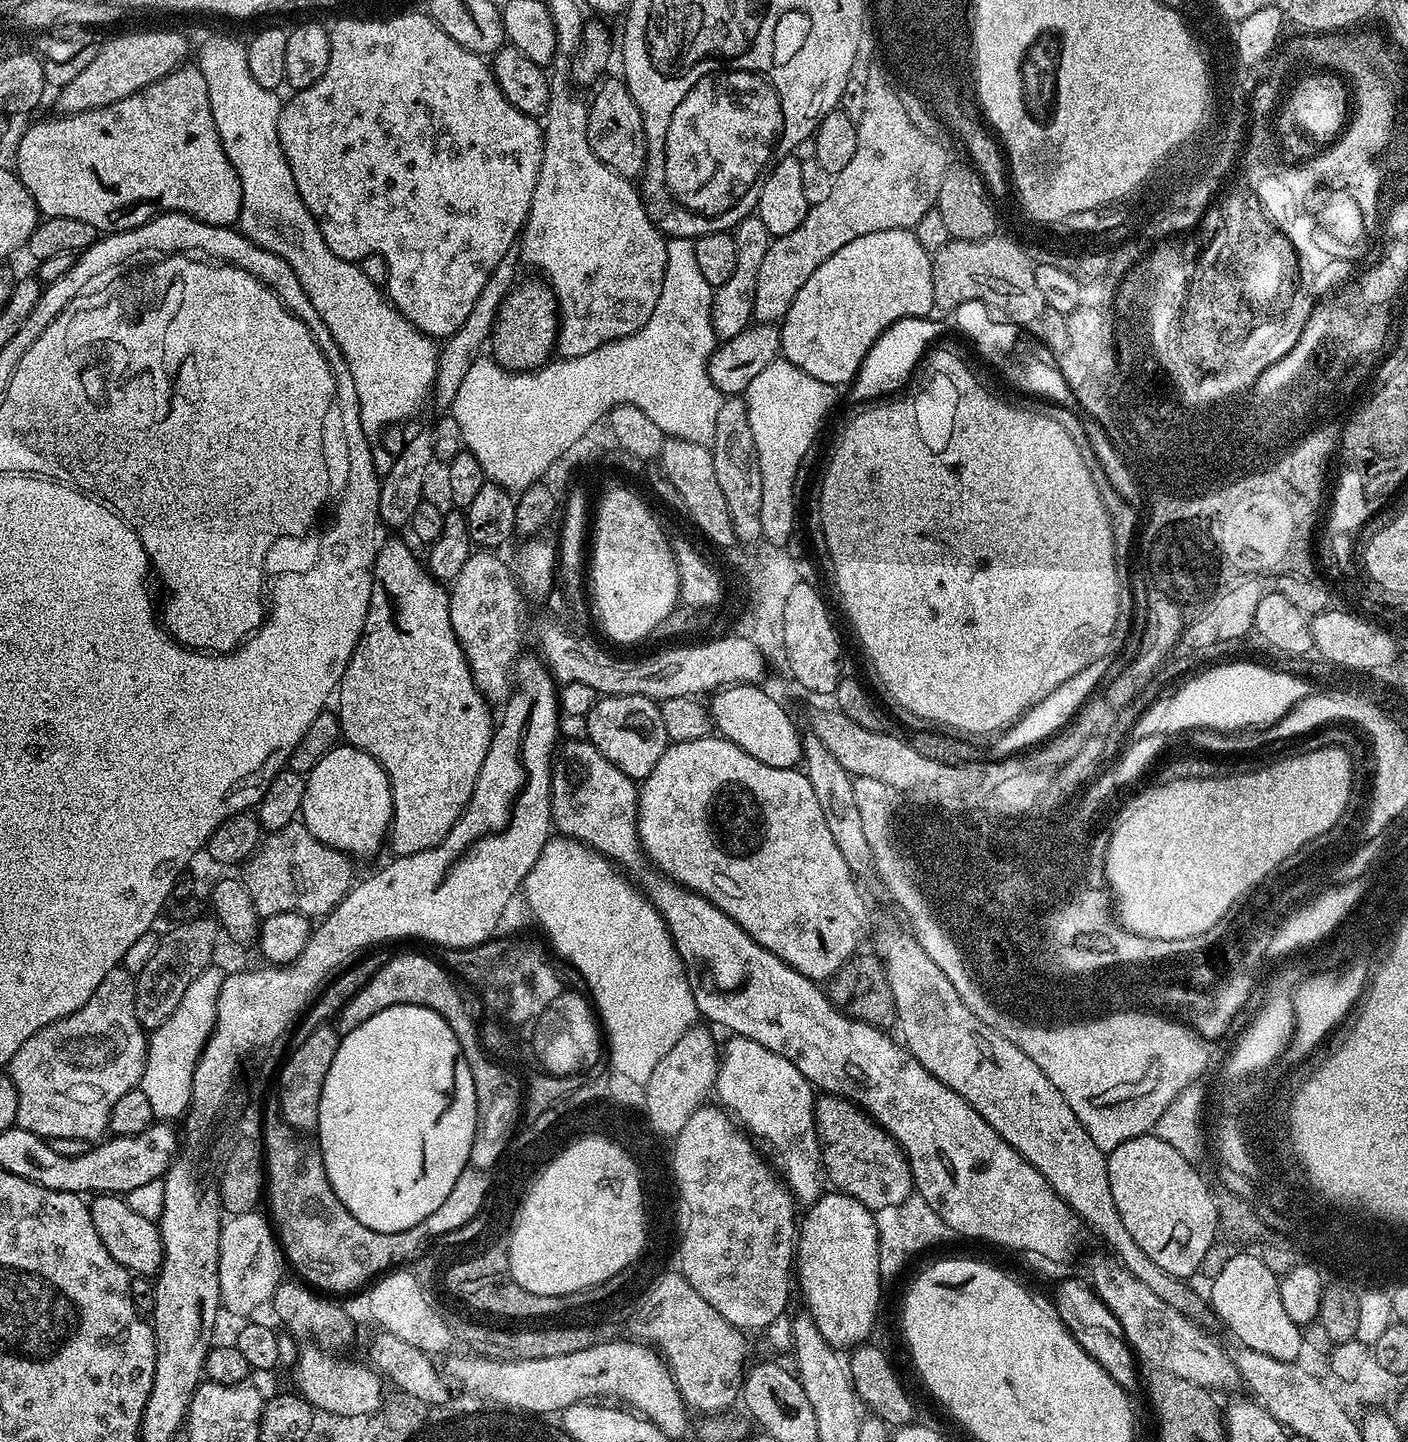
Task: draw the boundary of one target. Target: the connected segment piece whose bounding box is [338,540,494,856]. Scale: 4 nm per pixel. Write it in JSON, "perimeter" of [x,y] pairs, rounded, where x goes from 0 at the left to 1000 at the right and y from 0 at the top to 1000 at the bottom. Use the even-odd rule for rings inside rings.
{"perimeter":[[[276,374],[273,377],[272,375],[269,378],[267,384],[266,402],[269,407],[271,405],[276,410],[276,413],[278,415],[279,420],[281,421],[281,433],[284,436],[282,438],[264,438],[264,437],[259,437],[256,440],[256,445],[254,445],[251,454],[249,456],[249,459],[241,471],[240,478],[240,485],[241,483],[241,491],[240,490],[241,507],[244,512],[249,518],[263,523],[263,526],[266,526],[273,533],[273,535],[277,542],[277,548],[278,549],[277,588],[278,585],[279,592],[281,594],[290,594],[291,592],[297,592],[300,589],[305,589],[308,587],[313,585],[317,581],[317,578],[320,578],[320,576],[327,569],[330,560],[332,558],[334,553],[337,551],[337,545],[339,542],[339,537],[342,534],[342,528],[345,528],[345,523],[348,520],[348,515],[349,514],[351,507],[351,494],[349,497],[349,492],[347,492],[349,491],[347,486],[344,485],[344,482],[342,481],[338,475],[335,469],[335,465],[332,461],[332,457],[330,455],[330,451],[322,438],[322,434],[320,430],[320,420],[318,420],[319,408],[304,396],[303,393],[300,390],[299,386],[298,388],[284,374]]]}

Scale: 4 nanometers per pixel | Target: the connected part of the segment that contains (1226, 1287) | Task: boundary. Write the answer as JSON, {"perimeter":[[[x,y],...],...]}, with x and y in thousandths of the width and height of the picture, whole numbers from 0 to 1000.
{"perimeter":[[[879,868],[871,875],[868,883],[861,888],[859,907],[871,923],[902,942],[911,945],[923,944],[923,937],[926,935],[926,926],[924,919],[916,917],[913,908],[911,906],[911,897],[908,885],[904,883],[894,870]]]}

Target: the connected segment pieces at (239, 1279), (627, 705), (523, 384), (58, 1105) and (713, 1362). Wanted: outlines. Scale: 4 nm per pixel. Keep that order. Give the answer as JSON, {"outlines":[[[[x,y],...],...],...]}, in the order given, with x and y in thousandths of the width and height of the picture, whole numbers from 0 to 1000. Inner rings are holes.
{"outlines":[[[[184,840],[162,843],[156,850],[156,861],[155,861],[155,892],[156,903],[160,908],[165,910],[179,910],[191,904],[196,893],[202,887],[203,874],[197,861],[195,854],[190,843],[185,843]]],[[[426,483],[418,493],[416,501],[420,516],[442,537],[452,542],[457,542],[462,534],[467,531],[467,526],[470,526],[476,515],[468,488],[458,483]]],[[[477,164],[473,171],[473,193],[470,196],[470,204],[467,204],[467,212],[464,212],[464,218],[462,218],[462,221],[455,227],[450,232],[447,232],[441,236],[437,236],[433,239],[425,240],[425,243],[419,243],[419,245],[413,245],[413,247],[406,247],[404,248],[396,249],[394,251],[390,251],[386,255],[379,257],[377,258],[362,258],[360,255],[356,255],[352,249],[340,248],[334,254],[334,257],[331,259],[331,262],[328,264],[328,268],[325,270],[324,277],[320,284],[320,287],[325,293],[325,295],[328,295],[328,301],[330,304],[330,309],[332,313],[339,318],[346,332],[349,335],[354,336],[357,338],[360,338],[364,342],[369,343],[373,338],[377,338],[378,336],[384,335],[385,331],[387,329],[388,325],[401,312],[404,311],[411,304],[413,304],[415,301],[423,296],[433,288],[435,283],[442,280],[447,280],[456,284],[457,287],[462,291],[470,298],[472,303],[478,305],[487,305],[487,307],[496,307],[496,308],[505,309],[506,304],[510,298],[510,286],[513,284],[515,275],[509,270],[507,265],[504,265],[504,259],[503,259],[503,249],[510,241],[510,234],[507,226],[506,225],[506,207],[507,201],[504,198],[504,196],[501,196],[501,193],[499,193],[499,187],[496,184],[496,179],[493,177],[494,173],[494,166],[488,166],[487,165]]],[[[86,670],[78,673],[78,675],[72,678],[72,684],[64,689],[64,695],[61,695],[58,700],[53,700],[53,703],[27,714],[24,720],[18,720],[18,723],[16,723],[15,727],[10,731],[4,741],[13,756],[11,779],[13,782],[32,791],[55,789],[68,792],[77,785],[77,776],[78,770],[81,770],[81,764],[99,752],[105,733],[105,718],[96,705],[97,677],[89,672]]],[[[477,881],[472,881],[472,885],[465,886],[460,891],[459,895],[454,899],[450,909],[447,913],[447,920],[449,920],[448,926],[451,929],[463,933],[467,938],[472,941],[472,946],[474,947],[474,953],[477,959],[480,959],[479,965],[484,969],[487,974],[489,977],[495,976],[497,981],[511,981],[520,973],[523,973],[526,967],[526,963],[528,961],[530,949],[532,948],[531,943],[531,929],[526,922],[523,921],[490,889],[479,883]]]]}

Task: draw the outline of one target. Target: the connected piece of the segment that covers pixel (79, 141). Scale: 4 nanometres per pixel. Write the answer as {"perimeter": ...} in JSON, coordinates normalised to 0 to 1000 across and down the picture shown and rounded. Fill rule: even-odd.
{"perimeter":[[[129,46],[118,54],[96,64],[92,68],[81,71],[75,75],[65,75],[63,78],[53,78],[43,80],[43,83],[31,83],[17,92],[14,101],[11,103],[11,114],[10,119],[18,132],[23,135],[26,146],[29,150],[43,150],[44,151],[55,151],[58,154],[64,154],[69,162],[89,161],[93,158],[101,157],[113,150],[115,147],[131,147],[147,155],[152,157],[165,157],[170,153],[172,146],[172,129],[163,110],[161,110],[161,104],[156,98],[155,90],[152,87],[152,79],[149,76],[149,65],[146,65],[146,54],[143,54],[141,46]]]}

